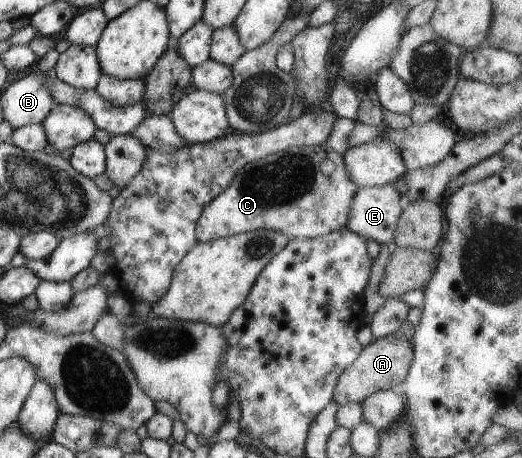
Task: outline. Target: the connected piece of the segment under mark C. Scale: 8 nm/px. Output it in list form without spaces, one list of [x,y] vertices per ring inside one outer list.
[[[325,144],[319,146],[289,147],[285,150],[279,151],[278,153],[264,156],[263,158],[254,160],[253,162],[248,162],[241,170],[239,170],[235,175],[235,178],[232,180],[232,183],[227,187],[227,190],[224,190],[219,196],[216,196],[202,209],[201,216],[198,218],[196,224],[195,238],[199,243],[210,243],[215,240],[215,238],[230,237],[259,229],[269,229],[284,234],[287,238],[290,238],[290,240],[296,238],[314,239],[315,237],[320,237],[333,231],[338,231],[346,226],[347,221],[349,220],[351,201],[355,196],[357,189],[358,186],[347,174],[342,154],[337,153],[333,149],[328,149]]]

